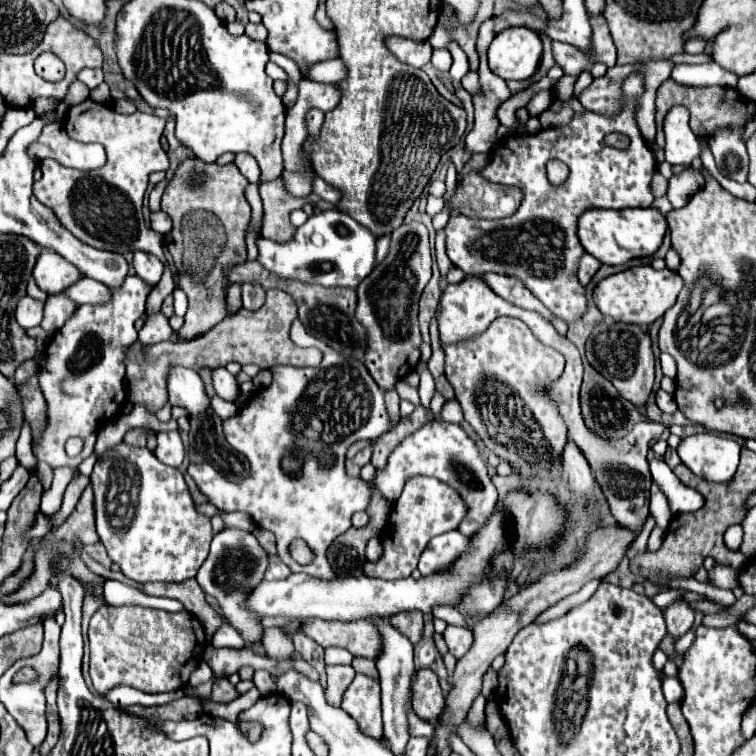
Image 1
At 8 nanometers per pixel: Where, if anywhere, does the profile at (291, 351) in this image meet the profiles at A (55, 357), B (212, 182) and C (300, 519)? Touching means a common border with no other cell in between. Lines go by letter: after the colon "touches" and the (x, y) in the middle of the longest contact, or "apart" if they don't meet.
A: touches (125, 372)
B: touches (206, 331)
C: touches (301, 347)

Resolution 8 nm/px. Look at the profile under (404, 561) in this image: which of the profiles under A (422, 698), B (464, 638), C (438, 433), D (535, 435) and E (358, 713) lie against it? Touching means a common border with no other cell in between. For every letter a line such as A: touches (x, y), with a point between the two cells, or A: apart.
A: apart
B: apart
C: touches (442, 482)
D: apart
E: apart

